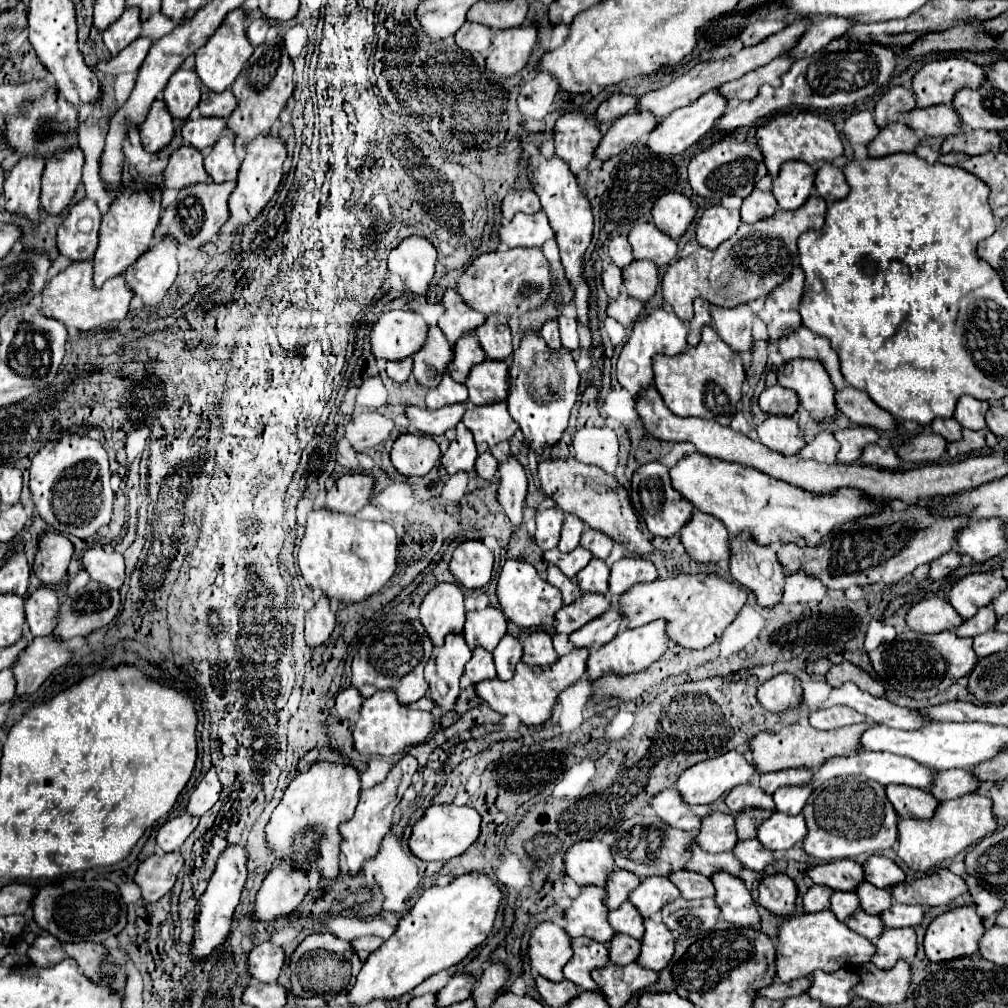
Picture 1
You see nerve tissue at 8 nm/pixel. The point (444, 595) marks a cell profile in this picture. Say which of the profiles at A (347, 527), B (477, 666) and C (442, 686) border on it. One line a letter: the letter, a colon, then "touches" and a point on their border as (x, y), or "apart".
A: apart
B: apart
C: touches (446, 636)

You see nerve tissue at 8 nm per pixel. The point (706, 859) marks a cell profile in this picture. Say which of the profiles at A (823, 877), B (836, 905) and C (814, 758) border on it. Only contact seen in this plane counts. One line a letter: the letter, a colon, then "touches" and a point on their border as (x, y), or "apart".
A: apart
B: apart
C: apart

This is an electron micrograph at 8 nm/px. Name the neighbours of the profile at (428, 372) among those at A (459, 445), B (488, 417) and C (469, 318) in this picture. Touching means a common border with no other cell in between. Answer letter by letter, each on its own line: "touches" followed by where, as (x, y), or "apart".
A: apart
B: apart
C: touches (443, 334)

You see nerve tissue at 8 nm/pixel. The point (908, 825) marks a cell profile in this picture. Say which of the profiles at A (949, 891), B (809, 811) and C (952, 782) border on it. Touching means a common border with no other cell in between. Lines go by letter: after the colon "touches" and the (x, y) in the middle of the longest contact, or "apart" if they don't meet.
A: touches (929, 872)
B: touches (897, 832)
C: touches (957, 797)

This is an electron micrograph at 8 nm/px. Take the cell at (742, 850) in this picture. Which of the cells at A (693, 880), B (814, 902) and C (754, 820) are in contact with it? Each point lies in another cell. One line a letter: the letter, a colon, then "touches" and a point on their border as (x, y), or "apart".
A: apart
B: apart
C: touches (747, 838)

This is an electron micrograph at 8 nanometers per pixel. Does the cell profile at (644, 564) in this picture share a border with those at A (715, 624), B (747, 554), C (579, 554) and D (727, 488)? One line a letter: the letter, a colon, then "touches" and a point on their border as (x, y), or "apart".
A: touches (637, 583)
B: apart
C: apart
D: apart

